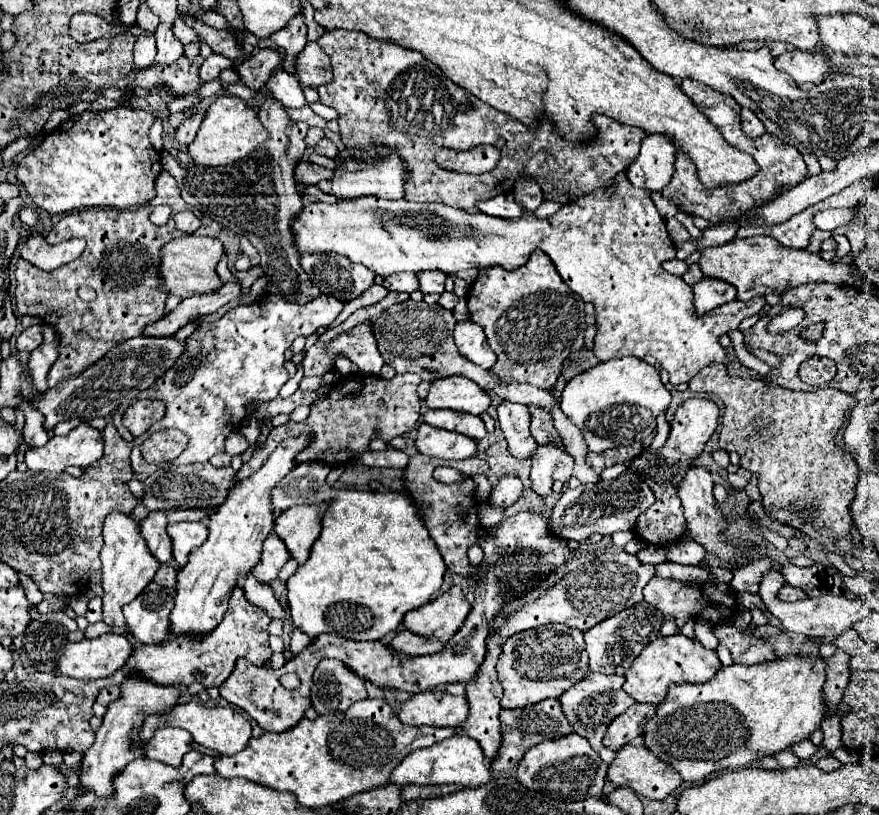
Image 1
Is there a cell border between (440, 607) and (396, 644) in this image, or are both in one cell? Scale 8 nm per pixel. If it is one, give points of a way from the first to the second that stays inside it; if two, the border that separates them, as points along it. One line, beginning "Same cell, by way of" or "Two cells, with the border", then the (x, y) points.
Two cells, with the border (401, 628), (407, 629), (409, 630), (409, 632), (417, 634), (417, 636), (432, 639), (434, 641), (439, 641), (440, 643), (445, 643)

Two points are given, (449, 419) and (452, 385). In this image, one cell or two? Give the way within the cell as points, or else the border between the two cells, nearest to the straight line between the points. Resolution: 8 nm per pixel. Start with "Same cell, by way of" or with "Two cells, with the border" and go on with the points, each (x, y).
Two cells, with the border (429, 409), (458, 410), (459, 412), (468, 412), (472, 415), (480, 415)

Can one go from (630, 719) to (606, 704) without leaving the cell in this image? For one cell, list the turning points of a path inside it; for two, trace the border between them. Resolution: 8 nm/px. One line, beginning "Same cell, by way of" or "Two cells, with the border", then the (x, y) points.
Two cells, with the border (616, 753), (603, 746), (603, 738), (609, 724), (619, 714), (628, 710), (633, 704), (636, 704), (636, 702)

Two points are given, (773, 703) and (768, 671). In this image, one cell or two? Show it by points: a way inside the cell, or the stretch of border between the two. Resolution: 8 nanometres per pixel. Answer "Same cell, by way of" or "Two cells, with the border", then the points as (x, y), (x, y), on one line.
Same cell, by way of (774, 688)

